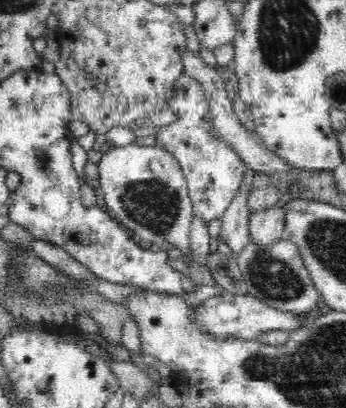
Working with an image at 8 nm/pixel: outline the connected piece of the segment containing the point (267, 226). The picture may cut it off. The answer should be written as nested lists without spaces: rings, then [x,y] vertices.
[[[281,203],[255,212],[249,218],[250,242],[257,246],[272,246],[278,242],[284,230],[284,211]]]

